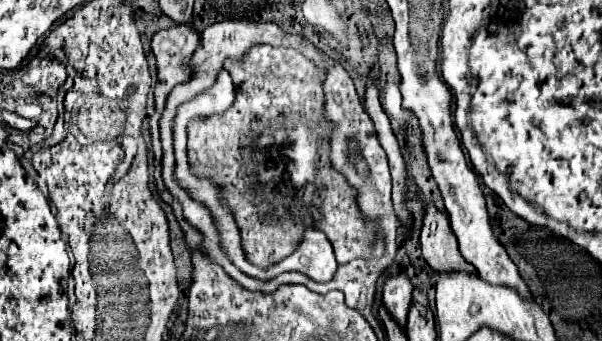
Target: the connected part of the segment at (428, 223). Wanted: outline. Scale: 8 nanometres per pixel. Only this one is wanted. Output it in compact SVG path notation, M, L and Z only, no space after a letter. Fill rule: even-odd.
M435 205L425 207L419 241L425 261L435 271L475 271L459 253L459 243L451 231L447 213L439 211Z

